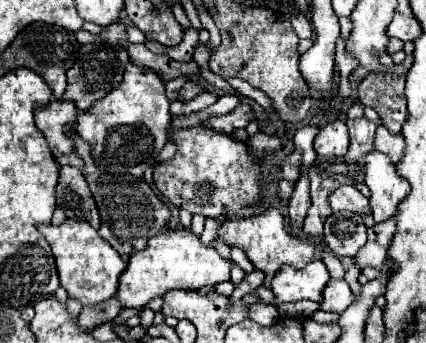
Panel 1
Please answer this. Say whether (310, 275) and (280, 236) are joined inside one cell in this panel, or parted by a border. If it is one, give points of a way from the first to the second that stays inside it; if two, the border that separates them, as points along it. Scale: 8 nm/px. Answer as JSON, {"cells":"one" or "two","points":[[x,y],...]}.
{"cells":"two","points":[[271,288],[271,282],[282,271],[282,267],[289,265],[298,269],[304,268],[309,262],[314,260],[316,255]]}

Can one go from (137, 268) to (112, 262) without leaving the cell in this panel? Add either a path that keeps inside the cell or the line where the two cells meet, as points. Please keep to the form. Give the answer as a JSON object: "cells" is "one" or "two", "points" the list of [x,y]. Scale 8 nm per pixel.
{"cells":"two","points":[[116,297],[117,288],[119,287],[119,278],[121,277],[121,274],[125,271],[125,268],[127,267],[127,260]]}

